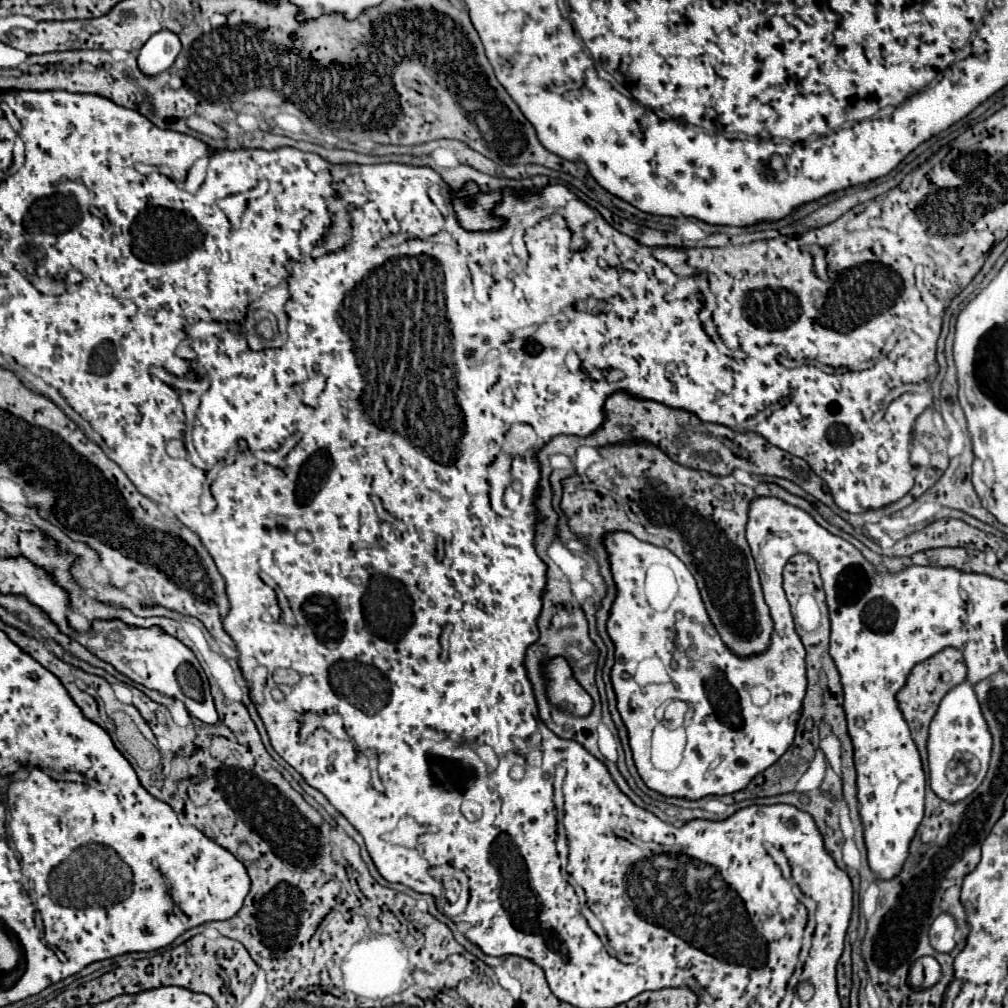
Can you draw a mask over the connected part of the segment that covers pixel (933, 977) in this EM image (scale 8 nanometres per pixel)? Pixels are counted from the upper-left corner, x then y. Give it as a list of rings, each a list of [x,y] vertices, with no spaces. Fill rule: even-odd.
[[[921,956],[919,962],[921,962],[923,968],[925,968],[923,988],[929,988],[929,986],[933,986],[933,984],[941,978],[941,966],[939,966],[939,962],[937,962],[933,956]]]

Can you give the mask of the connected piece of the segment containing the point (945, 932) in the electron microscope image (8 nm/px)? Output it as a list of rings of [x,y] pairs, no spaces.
[[[939,914],[935,918],[935,922],[931,924],[931,930],[929,930],[931,946],[937,948],[939,952],[951,952],[955,948],[955,940],[953,940],[955,930],[957,930],[957,926],[955,926],[953,916]]]

